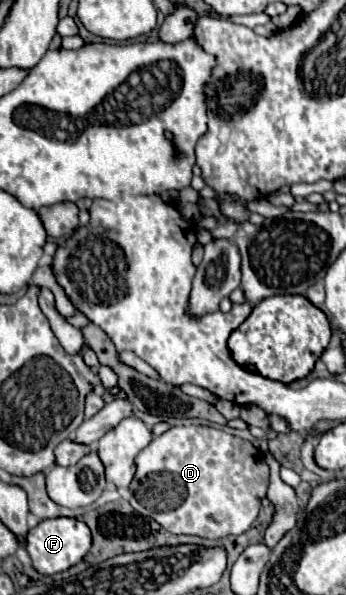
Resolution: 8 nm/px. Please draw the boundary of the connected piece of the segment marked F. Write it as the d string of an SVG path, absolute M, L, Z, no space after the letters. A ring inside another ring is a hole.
M70 517L44 519L36 527L32 527L26 535L26 549L32 559L32 565L44 575L54 575L54 573L66 571L68 567L82 561L82 557L90 549L90 543L92 543L92 537L90 537L88 525L78 519L70 519Z

